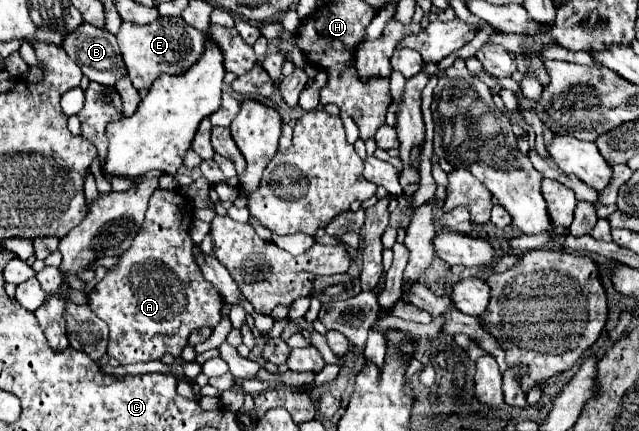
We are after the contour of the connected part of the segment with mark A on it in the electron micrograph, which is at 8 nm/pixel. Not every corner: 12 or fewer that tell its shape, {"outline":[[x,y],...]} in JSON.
{"outline":[[156,190],[88,294],[120,364],[180,356],[224,304],[192,206]]}

